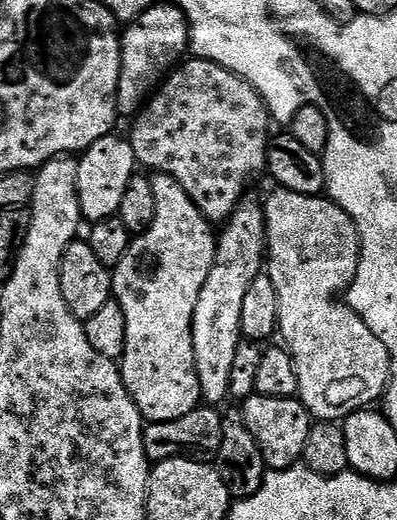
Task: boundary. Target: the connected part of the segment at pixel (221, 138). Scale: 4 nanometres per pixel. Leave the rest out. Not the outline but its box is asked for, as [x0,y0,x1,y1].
[131,57,271,225]

